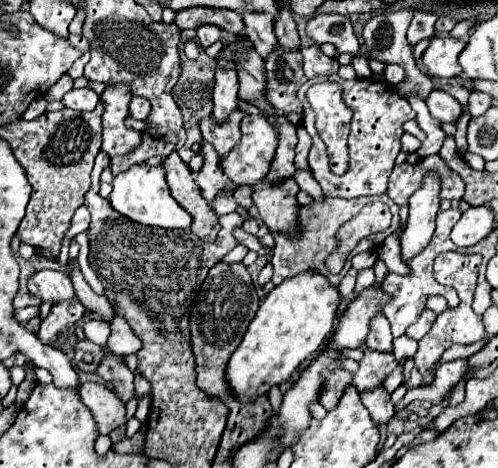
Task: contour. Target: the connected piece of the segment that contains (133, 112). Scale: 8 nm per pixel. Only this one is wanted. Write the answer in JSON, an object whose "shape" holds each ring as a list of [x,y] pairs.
{"shape":[[[133,97],[131,99],[131,103],[129,103],[129,115],[133,119],[145,119],[149,115],[149,111],[151,111],[151,105],[149,105],[149,101],[145,97]]]}

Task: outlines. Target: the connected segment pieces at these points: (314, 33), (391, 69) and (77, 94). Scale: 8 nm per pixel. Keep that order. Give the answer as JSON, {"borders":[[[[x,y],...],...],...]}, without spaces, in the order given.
{"borders":[[[[315,15],[307,23],[307,35],[317,43],[333,43],[339,51],[349,51],[353,55],[359,53],[359,41],[353,33],[353,25],[343,15]]],[[[387,65],[387,69],[385,69],[385,79],[387,79],[387,83],[395,85],[395,83],[399,83],[403,77],[405,77],[405,71],[403,71],[401,65]]],[[[85,87],[85,89],[71,89],[71,91],[65,93],[63,103],[65,103],[65,107],[69,107],[69,109],[91,111],[91,109],[95,109],[95,105],[99,103],[99,95],[97,95],[93,89],[89,89],[89,87]]]]}

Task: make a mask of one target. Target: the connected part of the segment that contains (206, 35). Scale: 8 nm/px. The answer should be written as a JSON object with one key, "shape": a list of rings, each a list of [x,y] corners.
{"shape":[[[201,25],[197,29],[197,37],[199,37],[199,45],[205,49],[205,47],[213,45],[221,37],[221,29],[215,27],[215,25]]]}

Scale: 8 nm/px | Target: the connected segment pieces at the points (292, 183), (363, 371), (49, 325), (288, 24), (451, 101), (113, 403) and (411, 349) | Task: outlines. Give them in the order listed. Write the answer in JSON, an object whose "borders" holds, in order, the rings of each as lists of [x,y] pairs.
{"borders":[[[[263,177],[261,181],[251,185],[251,199],[259,211],[261,221],[271,229],[277,231],[281,229],[283,233],[289,233],[293,229],[293,221],[297,217],[297,191],[299,185],[293,177],[287,177],[283,181],[267,181]]],[[[363,349],[365,357],[359,363],[359,371],[353,375],[353,385],[363,391],[373,391],[383,385],[383,379],[397,367],[397,359],[391,353],[377,353]]],[[[75,297],[73,301],[61,301],[61,305],[55,305],[51,313],[47,315],[45,321],[41,321],[41,327],[37,331],[37,337],[41,343],[55,347],[59,337],[69,331],[81,317],[83,317],[85,307],[81,301]]],[[[281,5],[281,17],[275,19],[275,33],[277,33],[277,39],[279,39],[279,45],[287,51],[299,51],[301,49],[301,39],[299,39],[299,33],[297,33],[297,27],[295,27],[295,21],[291,17],[291,13],[287,9],[283,9]]],[[[439,89],[427,97],[427,107],[441,123],[457,123],[457,119],[463,115],[463,105],[453,95]]],[[[83,383],[79,389],[79,397],[85,407],[93,413],[101,435],[109,435],[113,429],[127,423],[125,403],[117,397],[117,393],[113,393],[105,385]]],[[[401,335],[401,337],[394,338],[393,340],[393,355],[397,359],[403,359],[403,357],[413,357],[415,351],[417,351],[418,343],[415,339],[407,337],[407,335]]]]}

